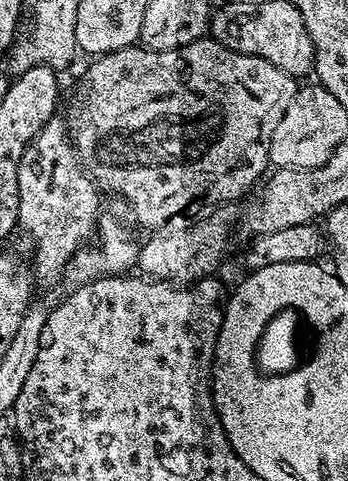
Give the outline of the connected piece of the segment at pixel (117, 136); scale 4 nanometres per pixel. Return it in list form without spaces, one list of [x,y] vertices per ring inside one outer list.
[[[204,36],[196,42],[172,50],[148,50],[139,44],[126,46],[117,52],[100,54],[92,62],[95,63],[84,72],[83,79],[75,90],[75,107],[71,110],[71,118],[69,117],[69,137],[75,146],[75,155],[79,158],[80,166],[90,175],[91,181],[100,191],[108,190],[109,193],[124,198],[132,216],[147,229],[147,232],[155,232],[166,227],[163,225],[170,218],[185,213],[190,206],[195,206],[198,202],[203,206],[231,202],[234,198],[241,197],[255,181],[258,183],[264,177],[269,166],[267,157],[273,128],[281,124],[281,116],[285,116],[285,108],[293,104],[293,96],[297,89],[296,79],[281,68],[277,68],[277,64],[269,64],[269,60],[261,60],[257,56],[225,48],[210,36]]]

